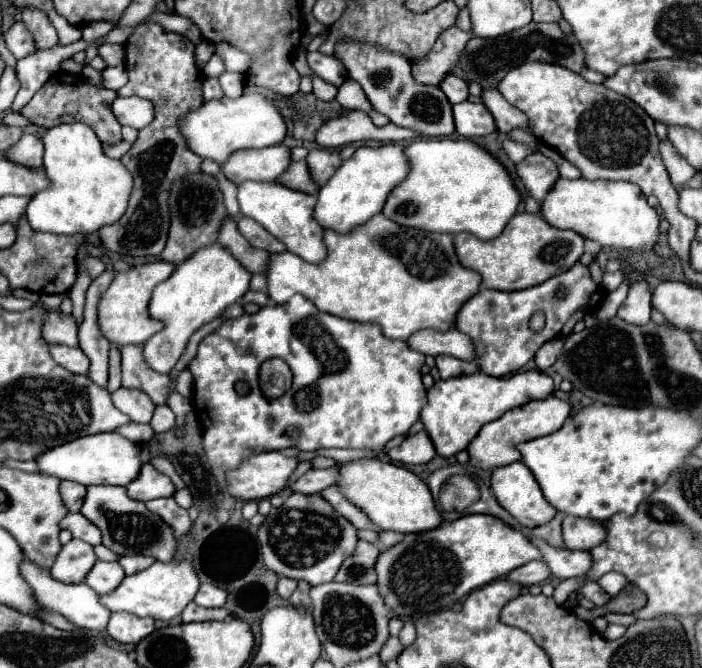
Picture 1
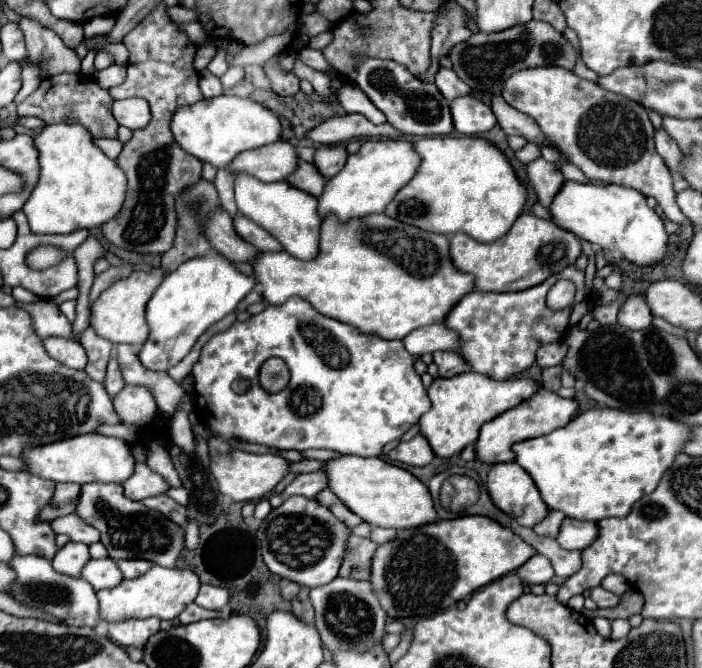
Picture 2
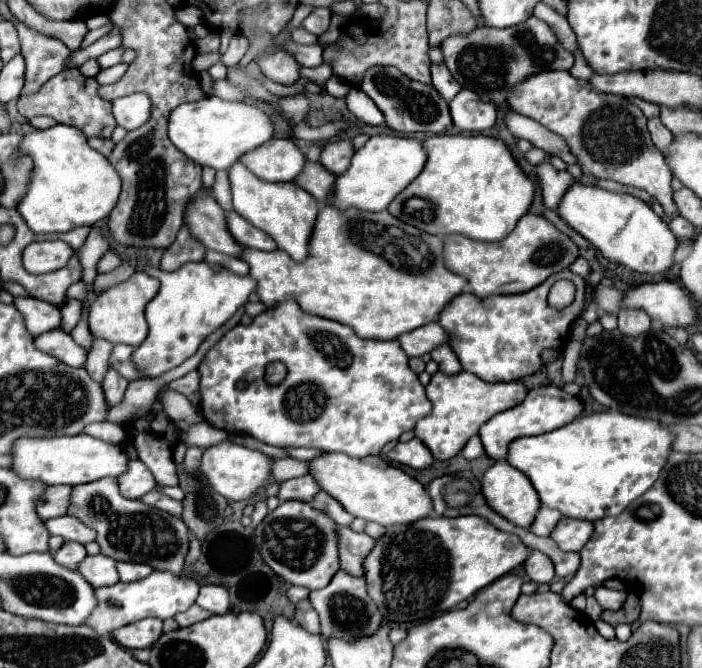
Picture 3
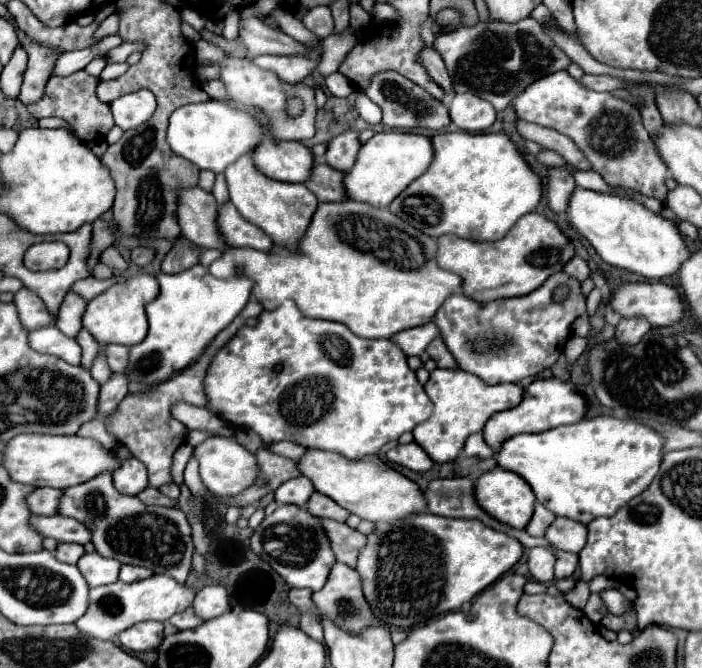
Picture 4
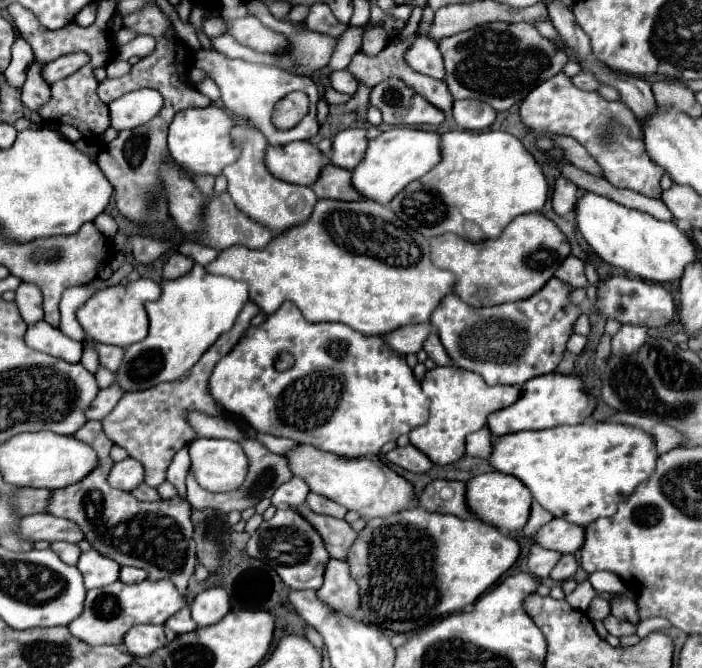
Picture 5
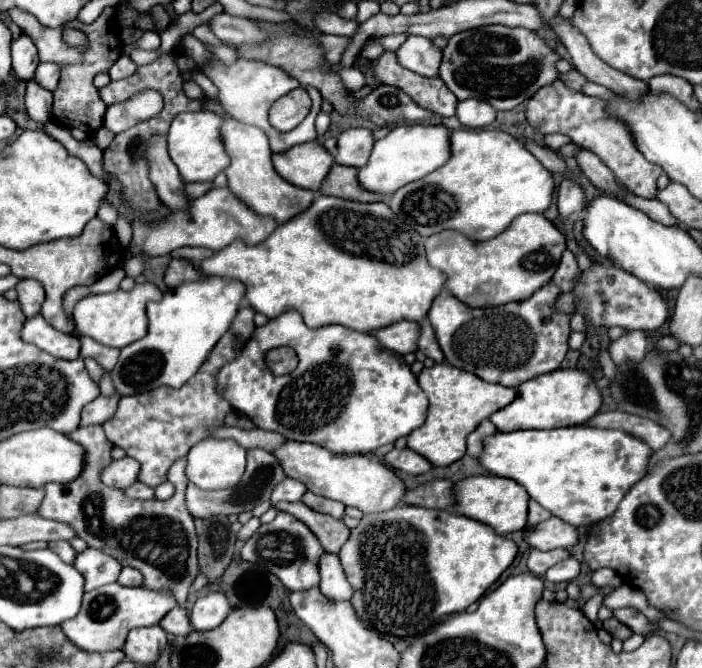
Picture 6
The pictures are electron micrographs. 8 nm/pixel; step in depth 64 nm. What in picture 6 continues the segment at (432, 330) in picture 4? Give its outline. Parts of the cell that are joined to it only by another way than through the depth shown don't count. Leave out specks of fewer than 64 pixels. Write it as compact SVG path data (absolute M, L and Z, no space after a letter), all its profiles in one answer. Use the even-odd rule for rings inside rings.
M404 320L400 324L392 324L388 328L380 328L380 330L370 332L370 334L376 340L380 340L384 348L394 350L398 354L408 354L408 352L416 352L418 332L420 332L420 324Z

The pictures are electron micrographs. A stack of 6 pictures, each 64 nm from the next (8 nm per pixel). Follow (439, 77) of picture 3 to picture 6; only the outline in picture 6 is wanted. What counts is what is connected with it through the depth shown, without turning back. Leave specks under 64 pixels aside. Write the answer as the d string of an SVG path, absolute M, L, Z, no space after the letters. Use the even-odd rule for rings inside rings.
M408 36L406 42L396 50L396 60L400 66L422 74L422 76L438 76L440 56L432 42L422 36Z

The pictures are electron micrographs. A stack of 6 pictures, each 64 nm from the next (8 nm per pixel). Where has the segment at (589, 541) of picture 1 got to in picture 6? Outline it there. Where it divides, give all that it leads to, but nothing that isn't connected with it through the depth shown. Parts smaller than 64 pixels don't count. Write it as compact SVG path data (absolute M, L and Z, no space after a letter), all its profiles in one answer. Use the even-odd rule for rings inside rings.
M556 516L544 520L544 524L536 524L532 532L526 532L526 542L538 550L554 550L554 548L572 548L578 542L578 532L570 524L564 524Z

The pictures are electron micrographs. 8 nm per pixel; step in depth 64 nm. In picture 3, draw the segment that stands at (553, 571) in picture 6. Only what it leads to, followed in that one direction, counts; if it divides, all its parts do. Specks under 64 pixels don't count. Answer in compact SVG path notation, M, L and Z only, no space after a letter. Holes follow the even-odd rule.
M516 526L516 536L528 548L532 548L532 550L544 550L544 554L552 558L552 562L556 566L556 576L558 578L566 578L566 576L574 576L576 574L576 570L580 566L580 554L576 554L576 552L564 552L550 538L540 538L540 536L536 536L530 530L520 528L520 526Z

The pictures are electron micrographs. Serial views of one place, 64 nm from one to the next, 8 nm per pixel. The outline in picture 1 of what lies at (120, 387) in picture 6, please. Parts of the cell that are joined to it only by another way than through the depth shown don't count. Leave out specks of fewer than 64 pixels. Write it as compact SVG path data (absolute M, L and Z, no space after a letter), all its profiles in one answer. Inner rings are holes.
M212 244L212 248L202 248L188 260L184 260L168 280L164 280L152 294L148 312L154 320L160 320L164 326L144 344L144 360L156 372L168 374L182 352L190 336L202 328L204 324L212 322L214 318L222 316L222 312L236 304L248 290L250 290L252 274L234 260L220 244Z

